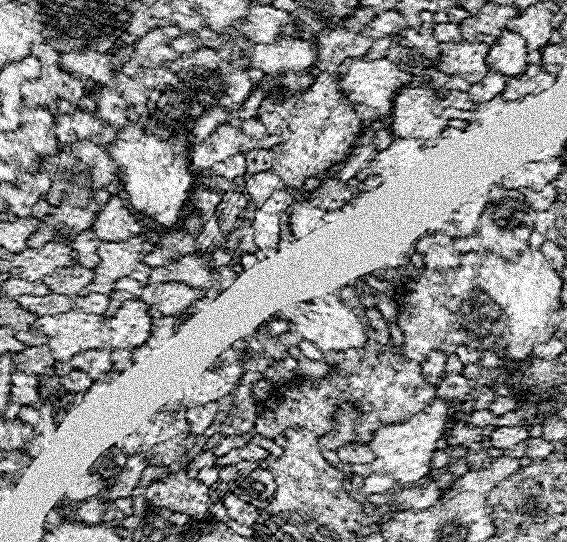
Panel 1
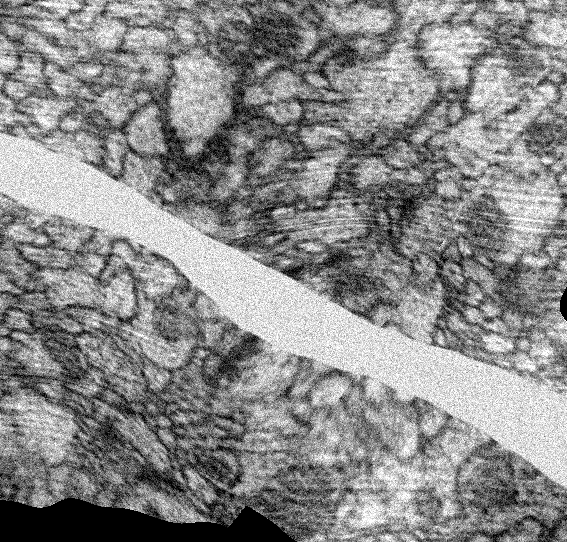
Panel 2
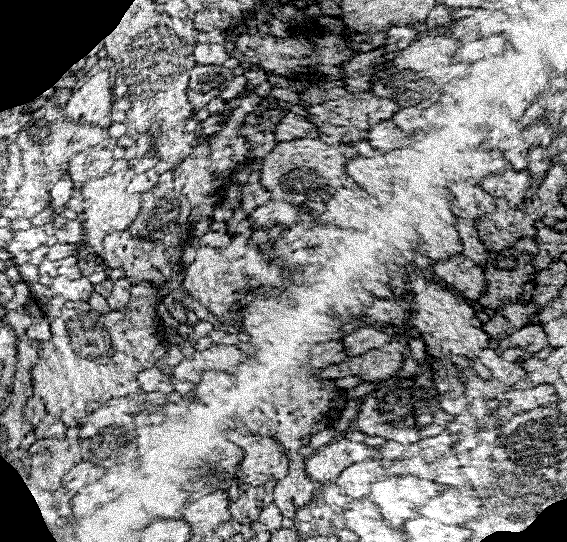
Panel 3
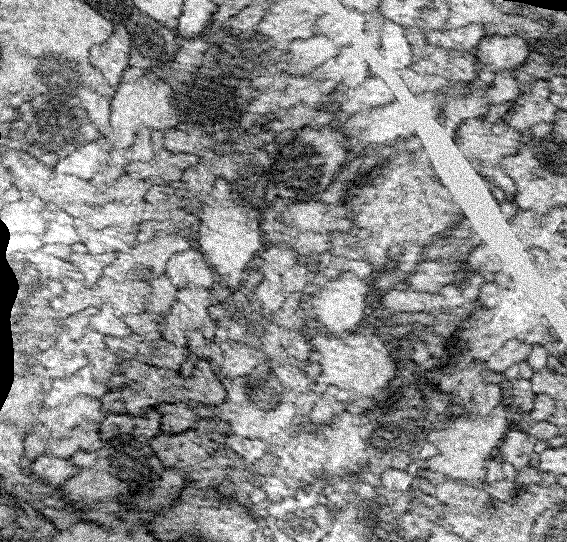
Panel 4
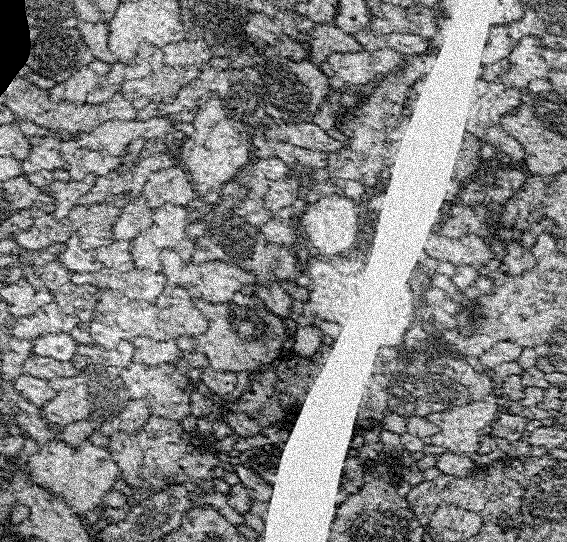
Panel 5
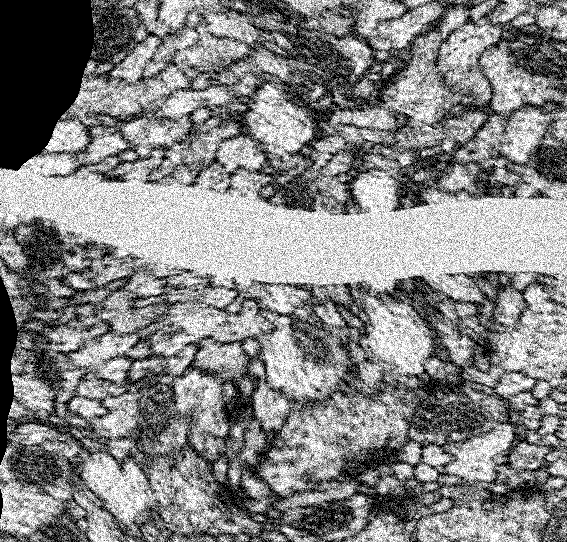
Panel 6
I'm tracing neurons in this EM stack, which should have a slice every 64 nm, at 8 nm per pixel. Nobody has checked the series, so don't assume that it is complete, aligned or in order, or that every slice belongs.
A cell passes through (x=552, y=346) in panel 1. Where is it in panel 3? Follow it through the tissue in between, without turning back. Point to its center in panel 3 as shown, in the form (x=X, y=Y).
(x=40, y=331)

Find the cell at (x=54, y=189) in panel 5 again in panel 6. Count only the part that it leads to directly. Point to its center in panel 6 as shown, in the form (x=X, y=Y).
(x=135, y=173)

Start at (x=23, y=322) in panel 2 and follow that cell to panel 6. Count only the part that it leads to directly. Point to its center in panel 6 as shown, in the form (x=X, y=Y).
(x=89, y=387)

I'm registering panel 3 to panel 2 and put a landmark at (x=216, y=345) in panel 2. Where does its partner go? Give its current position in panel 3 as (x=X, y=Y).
(x=245, y=189)

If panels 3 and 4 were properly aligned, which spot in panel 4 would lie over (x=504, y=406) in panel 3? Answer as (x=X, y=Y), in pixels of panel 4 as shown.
(x=218, y=147)

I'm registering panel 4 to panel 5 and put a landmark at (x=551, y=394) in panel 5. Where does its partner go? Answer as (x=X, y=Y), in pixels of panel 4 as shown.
(x=561, y=403)

